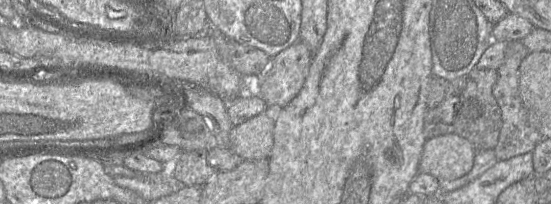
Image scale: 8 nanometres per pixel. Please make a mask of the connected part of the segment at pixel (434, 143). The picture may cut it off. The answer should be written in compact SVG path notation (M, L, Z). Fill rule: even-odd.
M459 135L433 137L423 147L418 173L430 174L438 180L452 181L471 171L474 157L472 144Z

